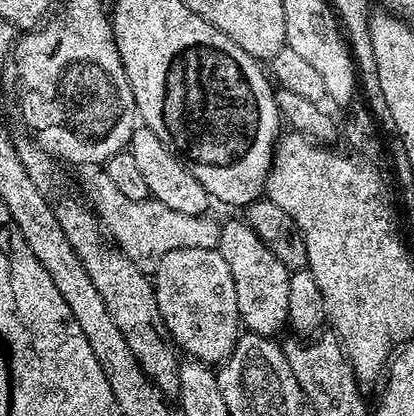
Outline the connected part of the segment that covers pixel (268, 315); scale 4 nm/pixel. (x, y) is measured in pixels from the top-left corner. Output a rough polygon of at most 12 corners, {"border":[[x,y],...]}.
{"border":[[224,220],[220,254],[244,286],[247,331],[288,324],[288,268],[247,220]]}

